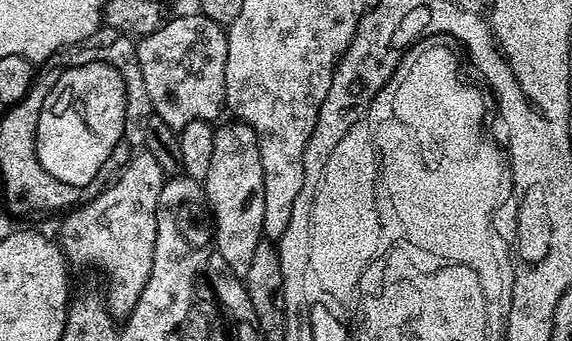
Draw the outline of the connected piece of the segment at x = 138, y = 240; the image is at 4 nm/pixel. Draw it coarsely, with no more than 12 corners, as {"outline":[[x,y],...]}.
{"outline":[[147,151],[69,211],[69,265],[100,268],[113,318],[154,266],[166,179]]}

